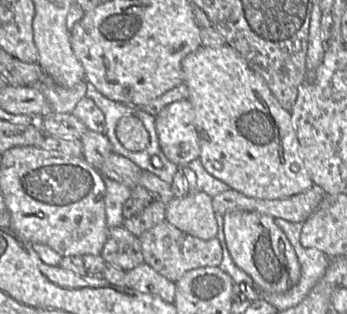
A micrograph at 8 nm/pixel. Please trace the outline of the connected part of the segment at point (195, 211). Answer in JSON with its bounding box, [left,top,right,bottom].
[166,190,218,240]

